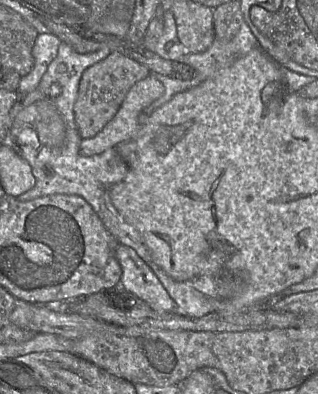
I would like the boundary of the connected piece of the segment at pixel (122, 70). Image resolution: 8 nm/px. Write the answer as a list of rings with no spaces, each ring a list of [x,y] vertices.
[[[111,52],[105,59],[87,68],[82,74],[74,103],[75,123],[82,139],[96,136],[115,116],[130,88],[148,75],[150,70],[147,66],[119,52]]]

